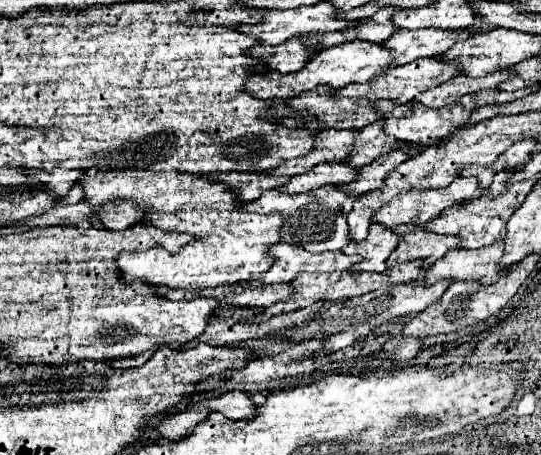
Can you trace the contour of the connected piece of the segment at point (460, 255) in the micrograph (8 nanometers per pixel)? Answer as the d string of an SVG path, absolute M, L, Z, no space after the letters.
M503 241L489 247L471 249L451 249L445 257L435 261L423 279L423 285L433 285L441 279L451 281L477 281L481 285L491 285L499 279L497 261L503 255Z

